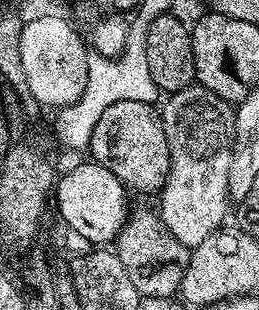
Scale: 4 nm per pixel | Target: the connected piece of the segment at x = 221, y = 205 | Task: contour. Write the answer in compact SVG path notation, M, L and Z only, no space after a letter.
M198 83L170 94L166 100L161 105L161 116L171 169L158 198L157 212L165 228L181 244L194 247L226 222L223 220L231 201L229 163L233 160L235 111L232 102L213 95L213 91Z

